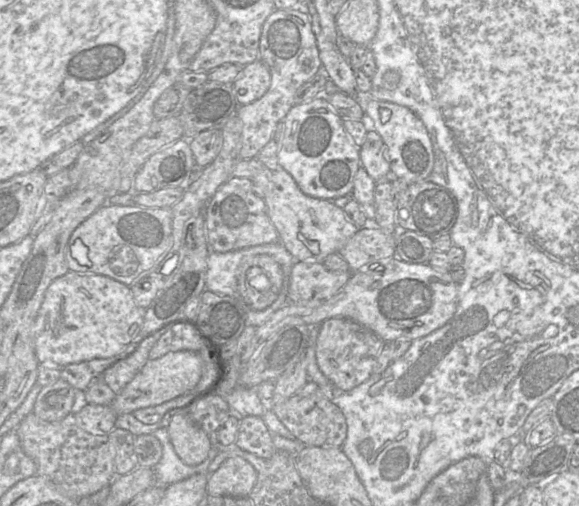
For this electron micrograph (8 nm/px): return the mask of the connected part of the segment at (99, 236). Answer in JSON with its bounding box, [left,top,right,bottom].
[65,202,171,286]

